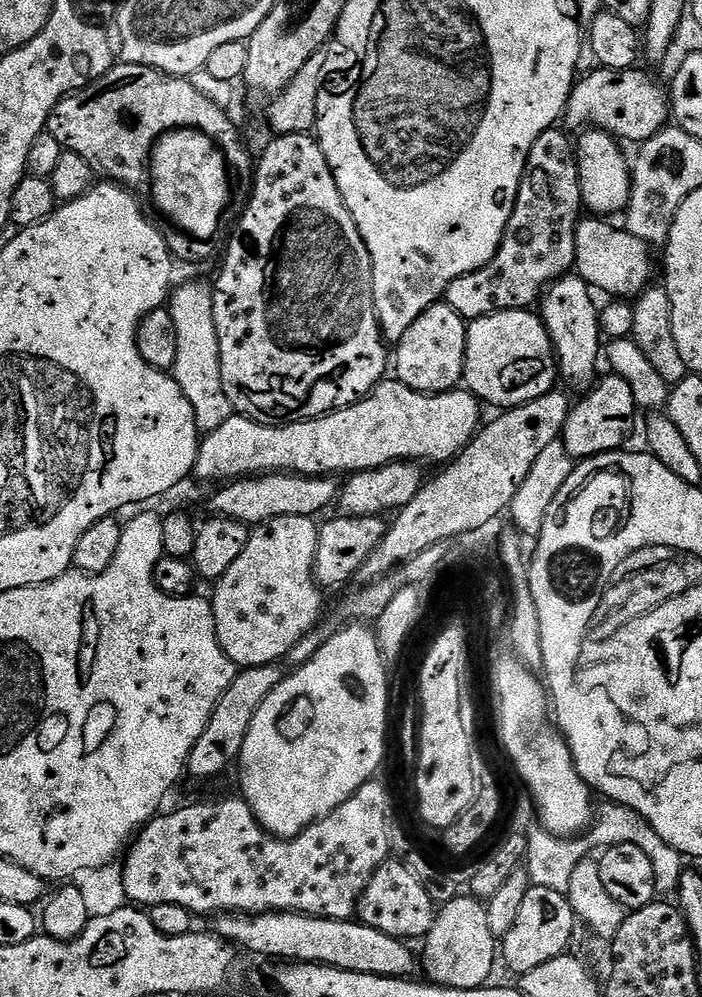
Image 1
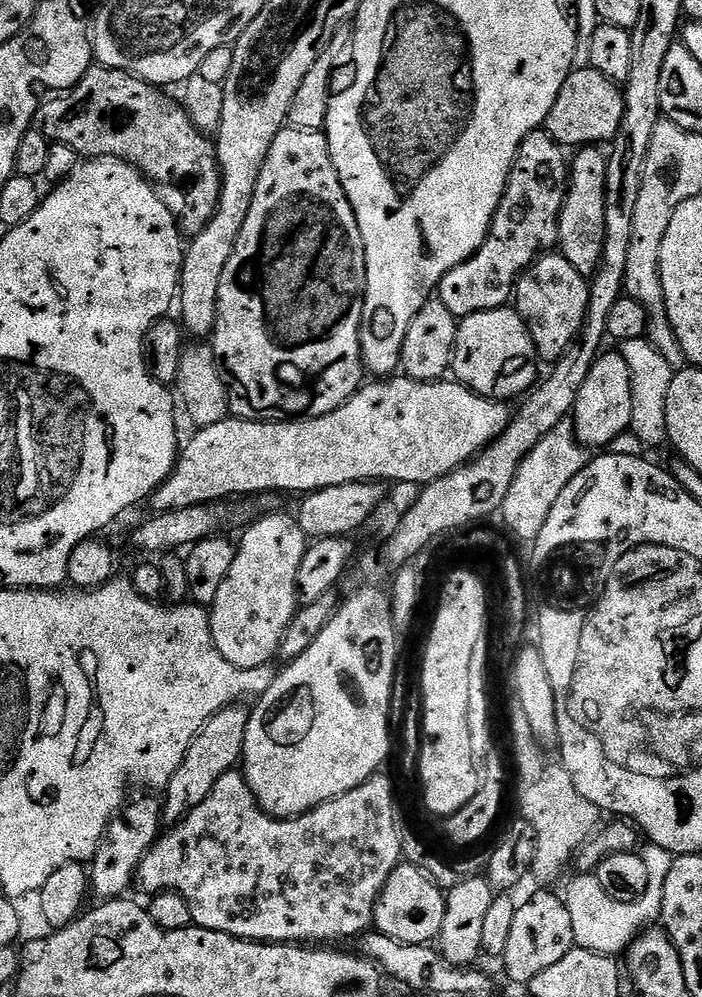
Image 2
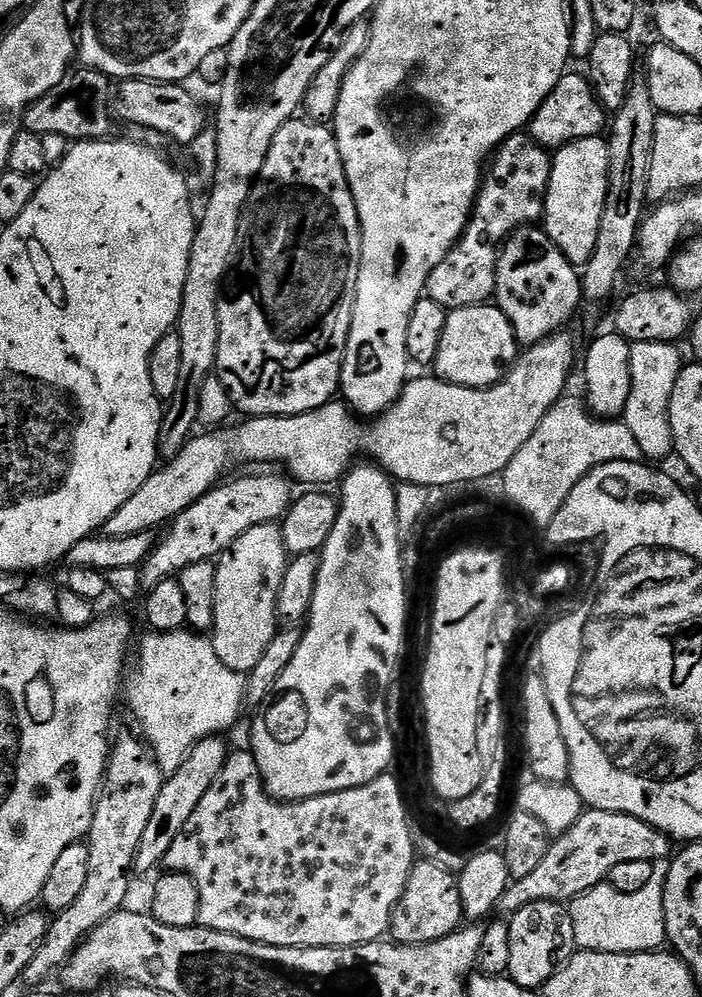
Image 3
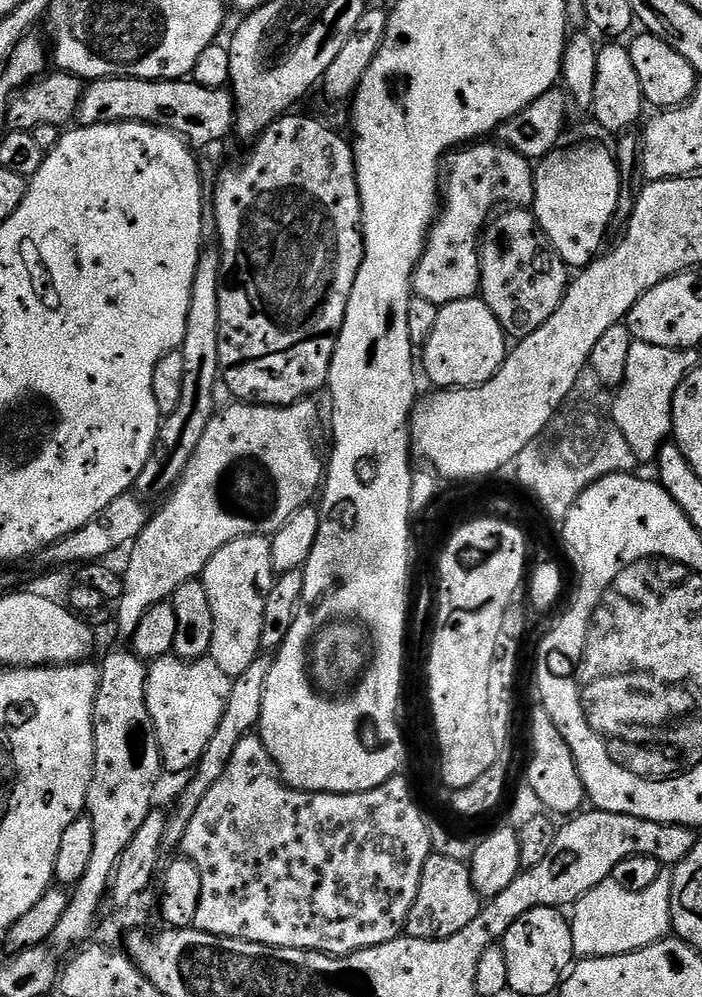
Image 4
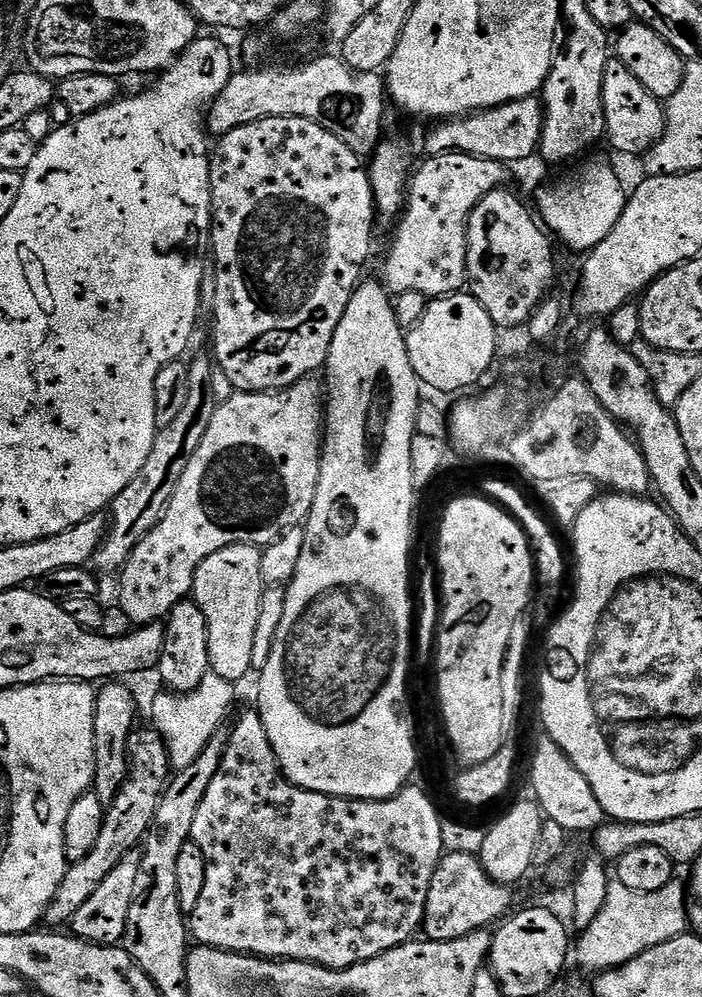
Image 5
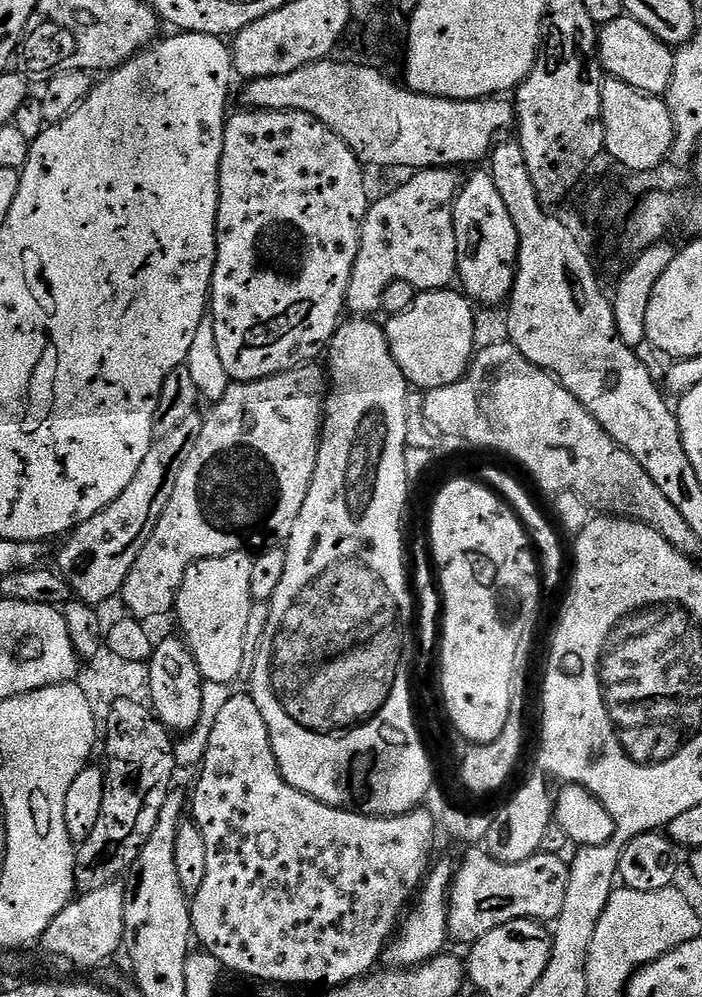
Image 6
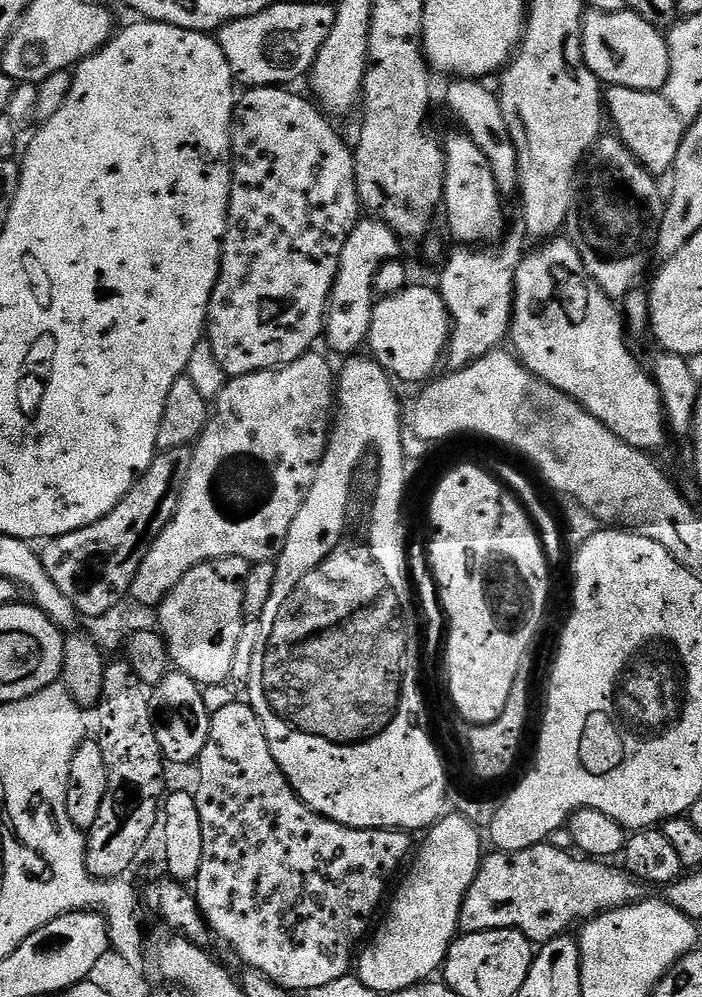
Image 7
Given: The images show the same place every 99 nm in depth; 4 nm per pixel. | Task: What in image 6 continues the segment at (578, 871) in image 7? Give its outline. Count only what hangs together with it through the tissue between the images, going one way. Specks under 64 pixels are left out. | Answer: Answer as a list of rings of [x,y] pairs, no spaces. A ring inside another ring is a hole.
[[[472,846],[460,860],[460,868],[455,869],[452,887],[448,889],[448,940],[457,940],[460,944],[471,946],[477,940],[486,938],[490,930],[498,930],[498,926],[506,926],[506,922],[515,920],[539,920],[555,922],[562,910],[562,902],[568,885],[569,861],[563,855],[555,856],[545,852],[526,858],[522,862],[502,862],[495,860],[483,847]]]

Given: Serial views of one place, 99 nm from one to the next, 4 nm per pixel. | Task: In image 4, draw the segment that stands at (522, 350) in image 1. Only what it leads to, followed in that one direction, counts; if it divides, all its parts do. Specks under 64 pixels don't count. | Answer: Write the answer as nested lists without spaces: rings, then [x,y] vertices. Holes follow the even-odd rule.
[[[482,298],[440,305],[438,323],[423,344],[424,372],[437,389],[476,388],[486,383],[502,366],[510,351],[509,337],[504,335],[498,318]]]

